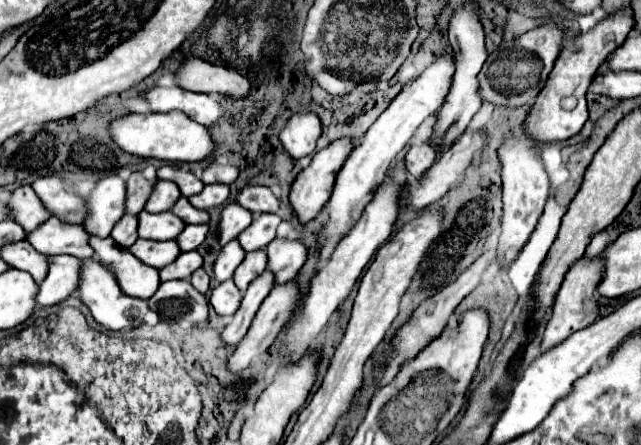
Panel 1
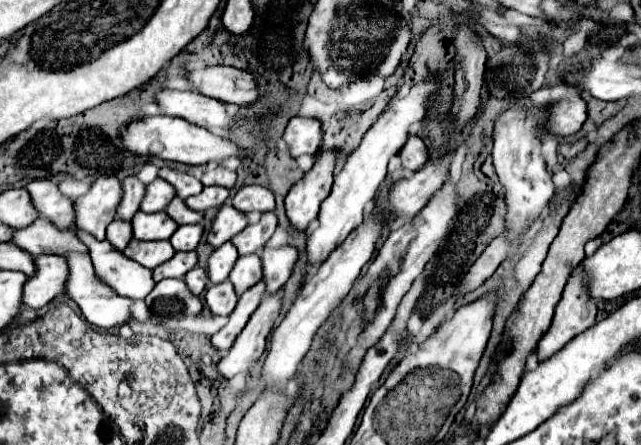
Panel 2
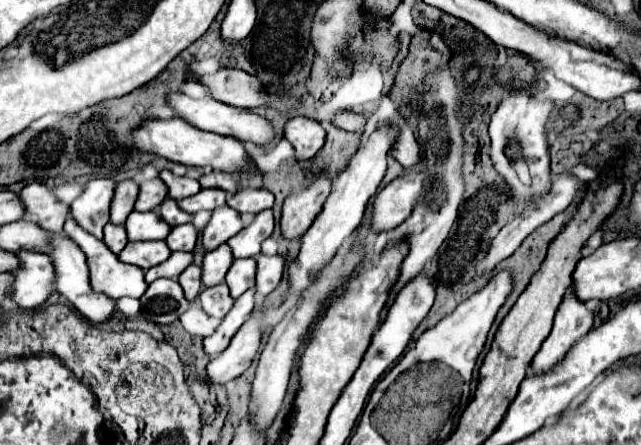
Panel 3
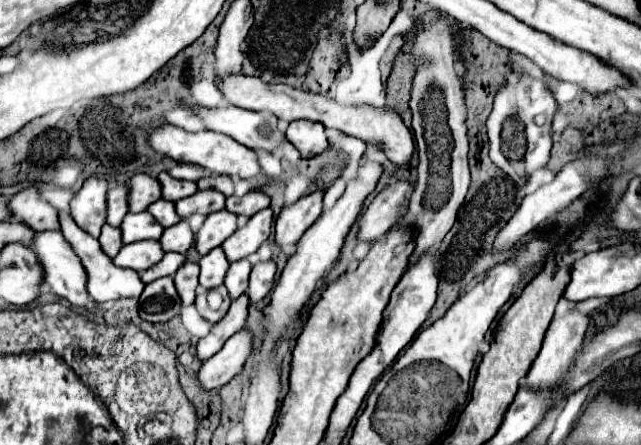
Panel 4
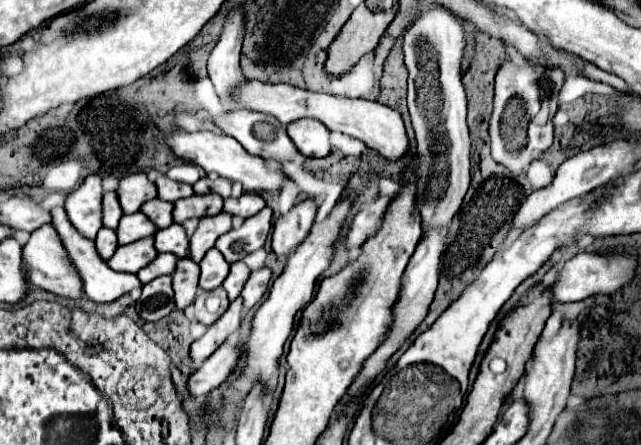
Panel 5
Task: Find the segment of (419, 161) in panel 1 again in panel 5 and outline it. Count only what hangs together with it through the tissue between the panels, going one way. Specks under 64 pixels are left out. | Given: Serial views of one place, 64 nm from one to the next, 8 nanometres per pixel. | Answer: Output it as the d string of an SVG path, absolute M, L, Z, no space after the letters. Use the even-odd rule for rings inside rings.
M246 80L240 84L232 98L248 110L272 114L282 124L290 124L300 118L314 118L320 120L328 130L338 130L342 134L354 136L362 140L368 148L378 150L386 160L400 160L408 152L408 136L404 130L404 122L400 114L380 102L368 102L368 100L350 100L350 98L338 98L332 94L320 94L310 92L302 88L294 88L290 84L264 84L258 80Z

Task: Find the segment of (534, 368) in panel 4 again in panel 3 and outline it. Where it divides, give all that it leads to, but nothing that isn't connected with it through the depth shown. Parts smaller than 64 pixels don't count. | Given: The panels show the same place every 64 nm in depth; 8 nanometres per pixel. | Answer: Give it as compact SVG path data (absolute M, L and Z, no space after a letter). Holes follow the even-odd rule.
M570 286L556 312L554 328L552 328L550 336L542 342L542 348L538 350L538 354L532 360L534 374L546 372L548 368L552 368L556 364L556 360L564 358L566 352L576 344L576 340L590 332L592 322L594 322L592 310L588 310L584 306L584 302L576 300L576 294Z

